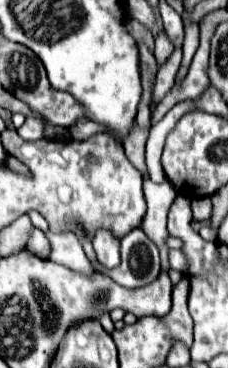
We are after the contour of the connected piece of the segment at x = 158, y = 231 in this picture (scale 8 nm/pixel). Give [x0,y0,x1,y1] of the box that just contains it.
[143,179,177,271]

